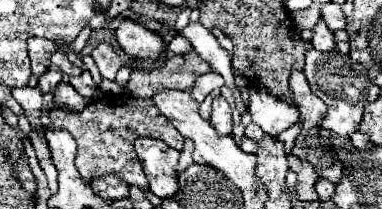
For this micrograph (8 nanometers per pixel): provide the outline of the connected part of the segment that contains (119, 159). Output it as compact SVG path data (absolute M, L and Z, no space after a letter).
M125 94L119 96L103 96L93 100L83 112L71 112L63 108L51 110L51 128L65 128L77 142L77 168L81 168L81 176L89 182L99 174L117 174L127 184L137 184L141 190L149 190L147 178L137 160L133 140L139 136L159 138L175 150L183 148L183 136L177 128L159 114L157 106L151 100L131 98Z

